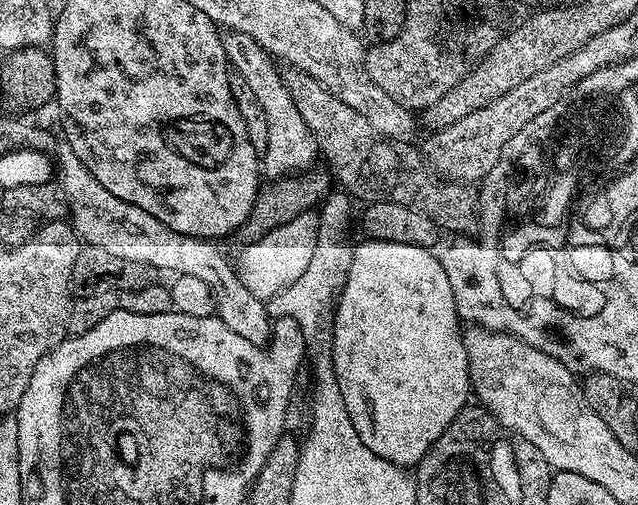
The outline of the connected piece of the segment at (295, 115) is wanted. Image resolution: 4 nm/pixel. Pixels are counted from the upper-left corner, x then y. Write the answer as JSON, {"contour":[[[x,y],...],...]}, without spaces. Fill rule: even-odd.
{"contour":[[[231,30],[225,35],[224,41],[226,61],[230,63],[233,73],[244,76],[244,81],[251,86],[252,93],[264,107],[264,116],[268,120],[268,144],[260,154],[261,173],[267,179],[273,180],[309,171],[315,165],[314,157],[317,159],[320,151],[316,140],[310,135],[308,124],[304,124],[304,116],[300,116],[299,109],[292,102],[292,96],[282,79],[279,63],[271,58],[264,47],[256,44],[252,36],[244,36]]]}

